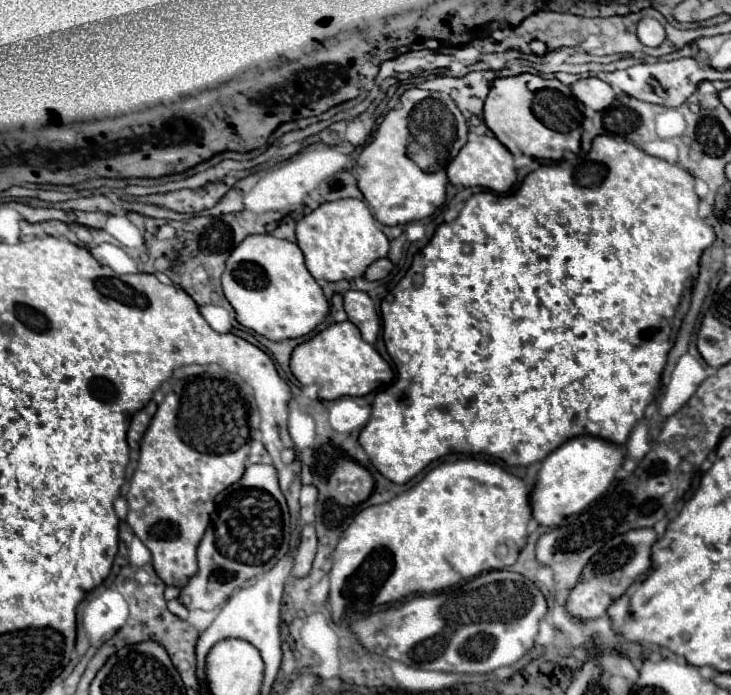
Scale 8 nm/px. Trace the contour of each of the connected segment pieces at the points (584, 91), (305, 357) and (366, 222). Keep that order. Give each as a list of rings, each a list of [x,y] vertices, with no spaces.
[[[595,77],[579,79],[577,83],[571,85],[571,91],[585,107],[591,107],[595,111],[601,111],[601,109],[609,107],[615,99],[615,93],[613,93],[611,85],[607,85],[601,79],[595,79]]]
[[[333,323],[291,353],[291,373],[301,385],[319,385],[319,399],[339,399],[345,395],[363,397],[393,383],[395,373],[377,349],[363,341],[361,331],[351,323]]]
[[[355,198],[319,205],[297,223],[297,245],[305,255],[305,265],[317,281],[337,282],[365,275],[367,267],[389,253],[389,239],[371,215],[367,203]]]

